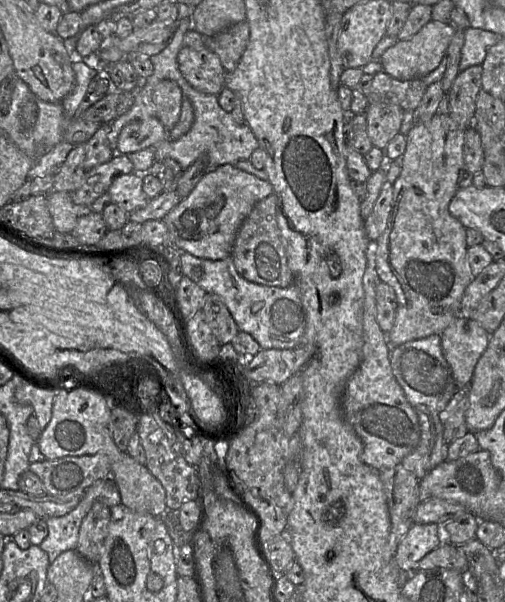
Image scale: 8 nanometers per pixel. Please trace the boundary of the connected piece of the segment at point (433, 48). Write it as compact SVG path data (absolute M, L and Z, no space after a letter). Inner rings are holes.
M431 21L408 40L398 41L387 49L379 62L382 71L398 80L423 78L435 70L446 56L447 49L456 30L450 24Z

